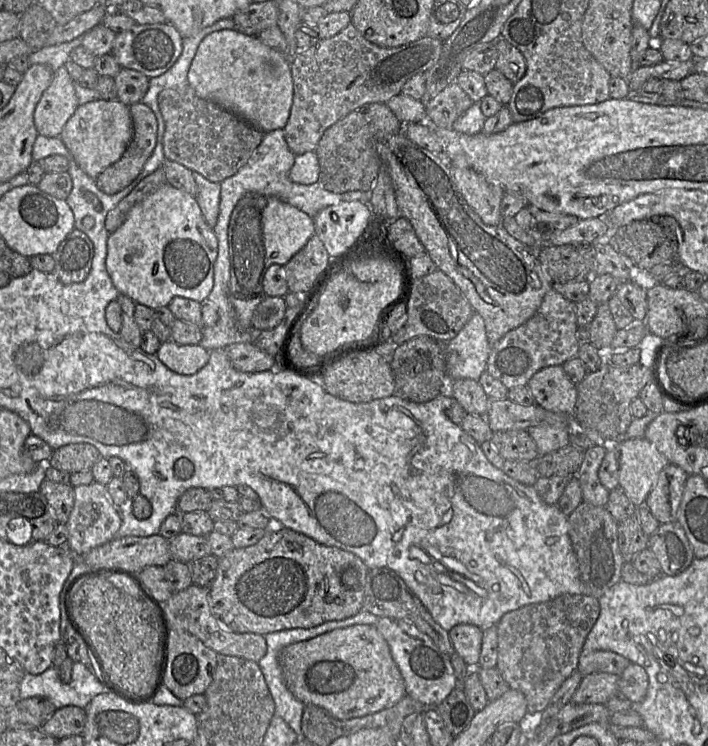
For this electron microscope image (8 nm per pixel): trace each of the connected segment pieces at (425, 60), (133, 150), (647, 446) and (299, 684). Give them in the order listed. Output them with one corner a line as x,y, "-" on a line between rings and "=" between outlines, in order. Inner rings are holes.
349,23
343,30
328,39
319,41
305,51
298,51
290,60
291,76
294,85
293,102
284,136
294,155
315,151
324,132
352,111
371,103
386,103
401,93
403,85
414,75
430,69
439,59
443,41
425,36
414,42
383,48
366,40
=
142,102
129,108
134,127
132,141
122,157
95,178
97,188
108,195
130,185
156,147
158,124
153,111
=
624,438
619,442
619,486
636,506
645,501
660,472
669,464
646,438
=
351,625
290,644
281,649
278,662
286,687
299,701
304,705
319,706
340,720
378,712
394,705
406,696
405,681
392,657
389,645
373,625

